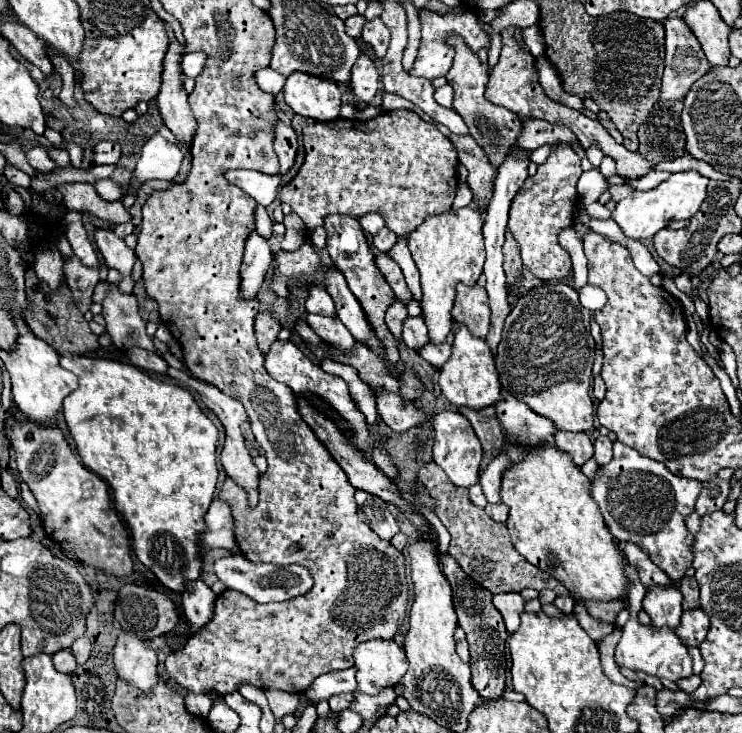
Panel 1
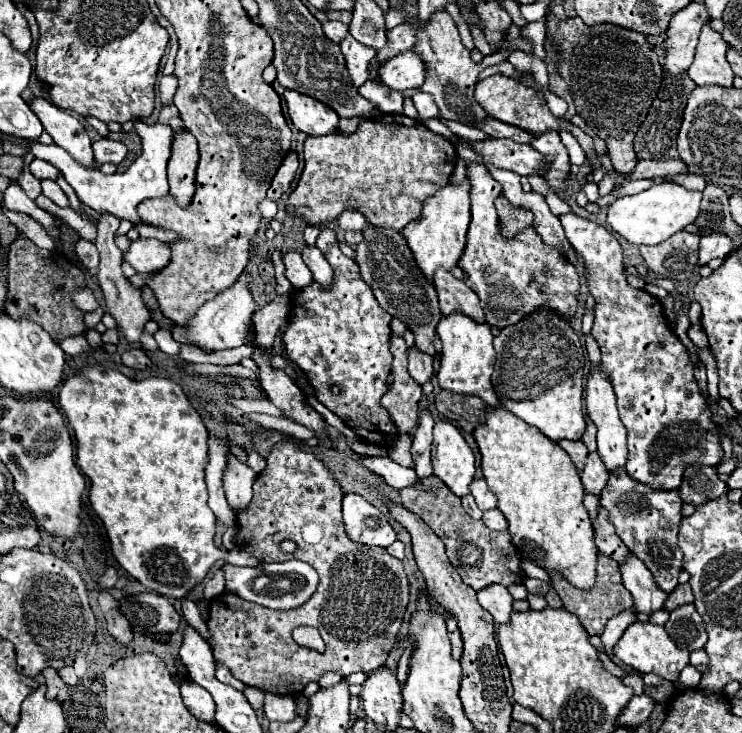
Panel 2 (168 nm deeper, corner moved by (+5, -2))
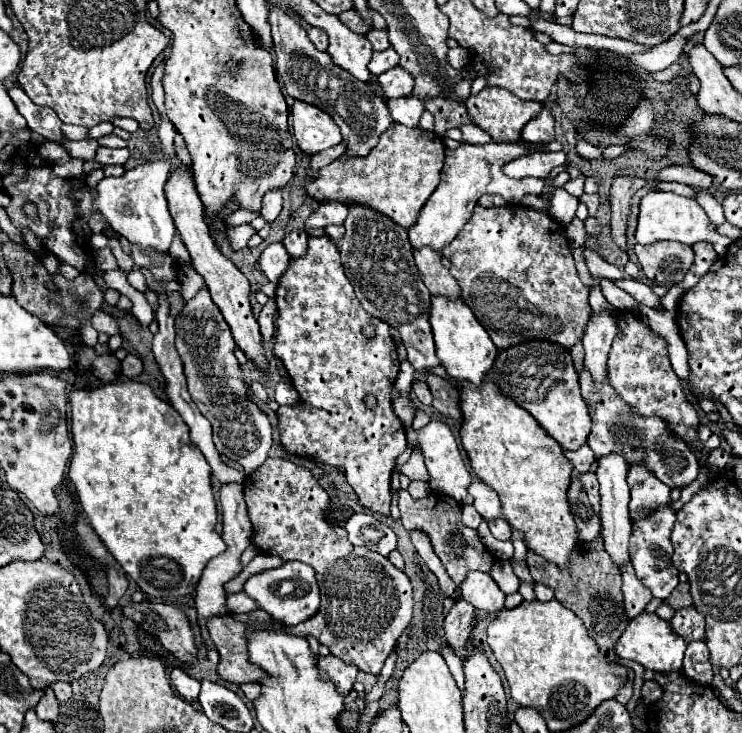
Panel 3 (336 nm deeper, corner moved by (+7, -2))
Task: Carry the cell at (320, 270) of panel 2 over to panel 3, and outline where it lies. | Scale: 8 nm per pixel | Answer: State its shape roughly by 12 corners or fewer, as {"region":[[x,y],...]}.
{"region":[[292,230],[282,240],[290,256],[302,256],[308,234]]}

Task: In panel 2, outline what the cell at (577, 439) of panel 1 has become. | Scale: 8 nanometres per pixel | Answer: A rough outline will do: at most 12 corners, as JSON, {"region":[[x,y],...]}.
{"region":[[560,440],[578,470],[584,468],[588,448],[578,442]]}

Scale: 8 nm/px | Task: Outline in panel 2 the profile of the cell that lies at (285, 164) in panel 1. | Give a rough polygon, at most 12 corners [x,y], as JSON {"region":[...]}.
{"region":[[288,152],[268,188],[274,202],[288,190],[298,168],[298,154]]}

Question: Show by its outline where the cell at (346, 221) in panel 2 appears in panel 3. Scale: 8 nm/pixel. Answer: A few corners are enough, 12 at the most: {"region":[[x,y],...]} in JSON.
{"region":[[322,202],[306,220],[308,228],[342,224],[346,206]]}

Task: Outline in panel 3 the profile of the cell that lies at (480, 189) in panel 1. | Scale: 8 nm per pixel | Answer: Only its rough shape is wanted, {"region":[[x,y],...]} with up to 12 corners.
{"region":[[474,208],[442,250],[498,350],[590,318],[566,230]]}

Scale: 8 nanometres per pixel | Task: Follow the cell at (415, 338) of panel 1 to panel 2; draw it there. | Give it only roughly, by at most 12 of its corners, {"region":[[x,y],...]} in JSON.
{"region":[[408,348],[408,372],[418,384],[432,376],[432,356]]}

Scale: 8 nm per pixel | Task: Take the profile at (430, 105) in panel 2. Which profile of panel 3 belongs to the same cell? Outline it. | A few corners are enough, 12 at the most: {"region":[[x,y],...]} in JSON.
{"region":[[414,96],[388,100],[394,122],[418,128],[424,104]]}

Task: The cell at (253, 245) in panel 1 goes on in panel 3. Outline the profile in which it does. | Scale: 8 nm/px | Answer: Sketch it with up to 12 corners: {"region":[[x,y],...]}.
{"region":[[202,288],[176,318],[188,392],[246,474],[272,428]]}

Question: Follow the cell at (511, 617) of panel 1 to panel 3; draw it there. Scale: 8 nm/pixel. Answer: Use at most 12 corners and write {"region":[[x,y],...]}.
{"region":[[470,572],[462,598],[484,612],[504,608],[490,574]]}

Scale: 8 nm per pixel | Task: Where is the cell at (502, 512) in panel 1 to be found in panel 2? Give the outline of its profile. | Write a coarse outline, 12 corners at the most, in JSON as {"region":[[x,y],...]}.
{"region":[[498,508],[484,512],[482,520],[492,530],[506,530],[504,514]]}

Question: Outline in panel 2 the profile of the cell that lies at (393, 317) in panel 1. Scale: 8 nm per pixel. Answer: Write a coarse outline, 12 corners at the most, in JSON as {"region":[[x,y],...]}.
{"region":[[390,336],[392,384],[380,404],[408,434],[418,418],[420,384],[408,374],[406,342]]}

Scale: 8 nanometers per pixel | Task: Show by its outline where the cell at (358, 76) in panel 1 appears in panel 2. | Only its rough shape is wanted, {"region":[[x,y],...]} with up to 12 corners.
{"region":[[350,34],[340,42],[352,84],[368,80],[368,64],[376,50]]}

